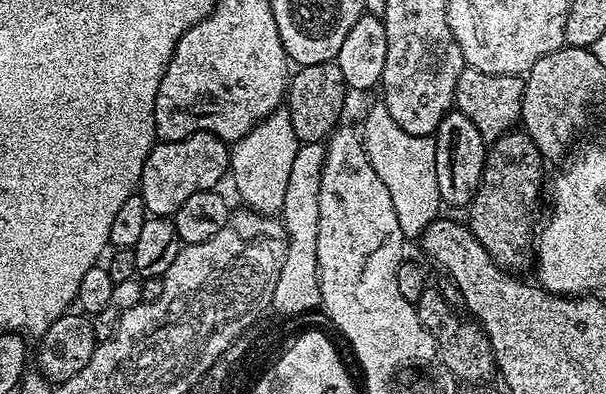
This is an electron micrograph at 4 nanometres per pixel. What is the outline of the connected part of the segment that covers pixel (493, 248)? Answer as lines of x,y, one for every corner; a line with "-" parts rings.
514,128
488,147
482,178
472,202
467,207
470,232
487,248
491,260
510,272
530,269
535,258
533,213
541,198
541,185
546,185
545,166
535,140
524,129

